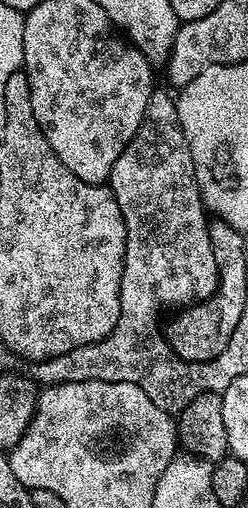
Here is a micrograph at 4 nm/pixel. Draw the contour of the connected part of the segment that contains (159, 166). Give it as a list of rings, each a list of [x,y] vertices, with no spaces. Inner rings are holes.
[[[160,87],[153,88],[152,94],[150,95],[150,103],[146,103],[144,122],[138,127],[138,131],[134,135],[132,142],[126,147],[126,151],[122,151],[122,155],[118,155],[118,163],[114,163],[112,174],[108,177],[106,182],[108,188],[112,190],[114,199],[118,199],[118,211],[122,211],[122,219],[124,220],[124,226],[128,232],[128,238],[126,239],[126,254],[133,256],[134,253],[137,253],[137,257],[129,256],[124,262],[124,274],[122,275],[122,283],[120,284],[120,295],[121,298],[124,298],[120,303],[120,322],[112,328],[112,333],[103,337],[101,341],[83,345],[74,351],[66,351],[66,355],[51,357],[49,361],[39,362],[39,364],[35,366],[36,373],[34,372],[34,377],[41,386],[61,385],[67,381],[109,381],[110,383],[134,383],[138,387],[142,387],[142,391],[148,393],[148,377],[160,377],[160,385],[164,385],[164,348],[166,348],[168,343],[165,334],[162,332],[161,326],[159,329],[158,326],[152,325],[156,321],[156,312],[160,309],[160,301],[172,301],[180,293],[180,297],[184,300],[184,303],[196,303],[201,299],[211,297],[216,291],[216,284],[219,281],[219,273],[216,270],[214,253],[210,247],[210,233],[208,231],[210,217],[204,208],[204,201],[200,198],[200,188],[196,182],[194,163],[192,162],[188,144],[184,138],[184,132],[180,126],[180,120],[178,119],[176,97],[173,96],[173,94],[168,94],[167,91],[169,92],[169,90],[167,88],[164,89],[160,89]],[[180,253],[184,253],[184,266],[180,269],[180,277],[184,281],[172,281],[176,277],[175,261],[179,259]]]

